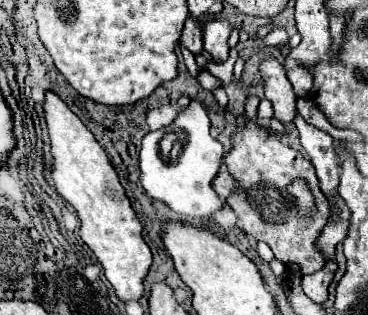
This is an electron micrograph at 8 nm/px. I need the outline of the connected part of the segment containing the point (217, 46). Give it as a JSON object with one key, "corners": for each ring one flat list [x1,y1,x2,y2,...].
{"corners":[[210,21,202,25,204,29,204,49,212,55,214,63,224,63,228,61,228,37,230,31,234,29,234,25,230,25,228,21]]}

